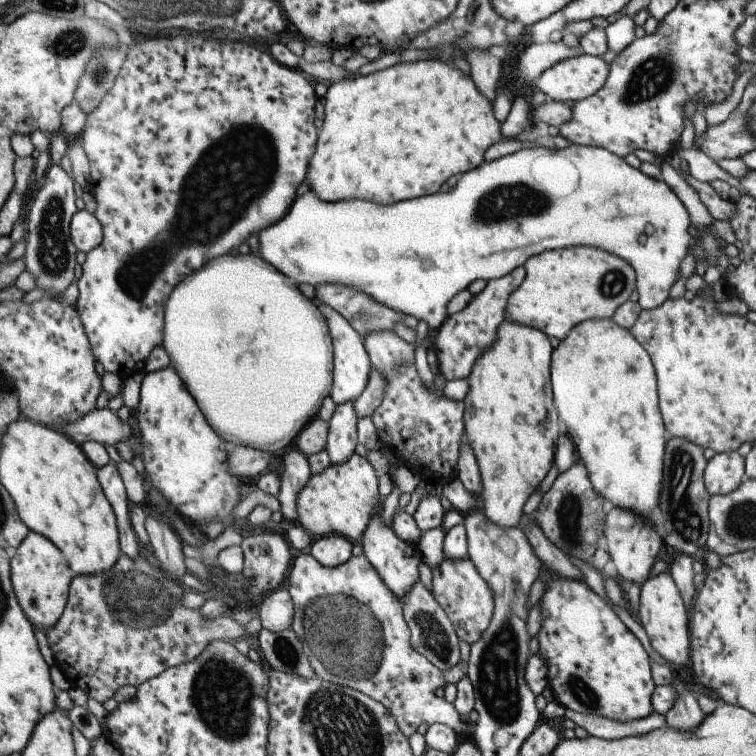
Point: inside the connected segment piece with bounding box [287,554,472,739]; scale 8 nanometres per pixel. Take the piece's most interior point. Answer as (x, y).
(351, 628)

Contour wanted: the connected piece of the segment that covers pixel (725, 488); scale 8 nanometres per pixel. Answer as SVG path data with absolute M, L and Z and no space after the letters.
M737 451L715 453L706 461L702 476L710 496L733 492L745 478L744 458Z

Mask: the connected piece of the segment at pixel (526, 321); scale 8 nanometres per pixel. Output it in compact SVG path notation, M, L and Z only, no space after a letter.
M591 246L543 251L527 258L522 266L524 277L507 298L504 320L539 328L557 340L563 340L583 320L612 318L615 309L636 289L635 273L628 262Z

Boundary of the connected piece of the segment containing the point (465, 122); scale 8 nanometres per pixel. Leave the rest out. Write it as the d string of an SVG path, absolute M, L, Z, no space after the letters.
M417 60L417 62L405 62L405 64L395 63L395 66L385 68L381 72L339 80L339 82L327 85L327 90L322 98L323 124L321 130L317 133L315 152L313 152L313 156L309 158L309 164L307 164L305 182L307 182L307 188L315 196L319 196L319 200L323 200L323 202L359 198L359 200L369 200L369 202L375 202L375 204L393 204L397 200L409 200L409 198L433 194L433 192L439 190L439 186L449 176L455 176L457 173L463 174L463 172L469 172L469 170L477 168L483 162L483 154L486 149L501 140L500 123L493 116L491 102L475 90L473 82L467 80L467 76L463 76L458 68L451 68L449 64L441 64L441 62L433 62L433 60Z

